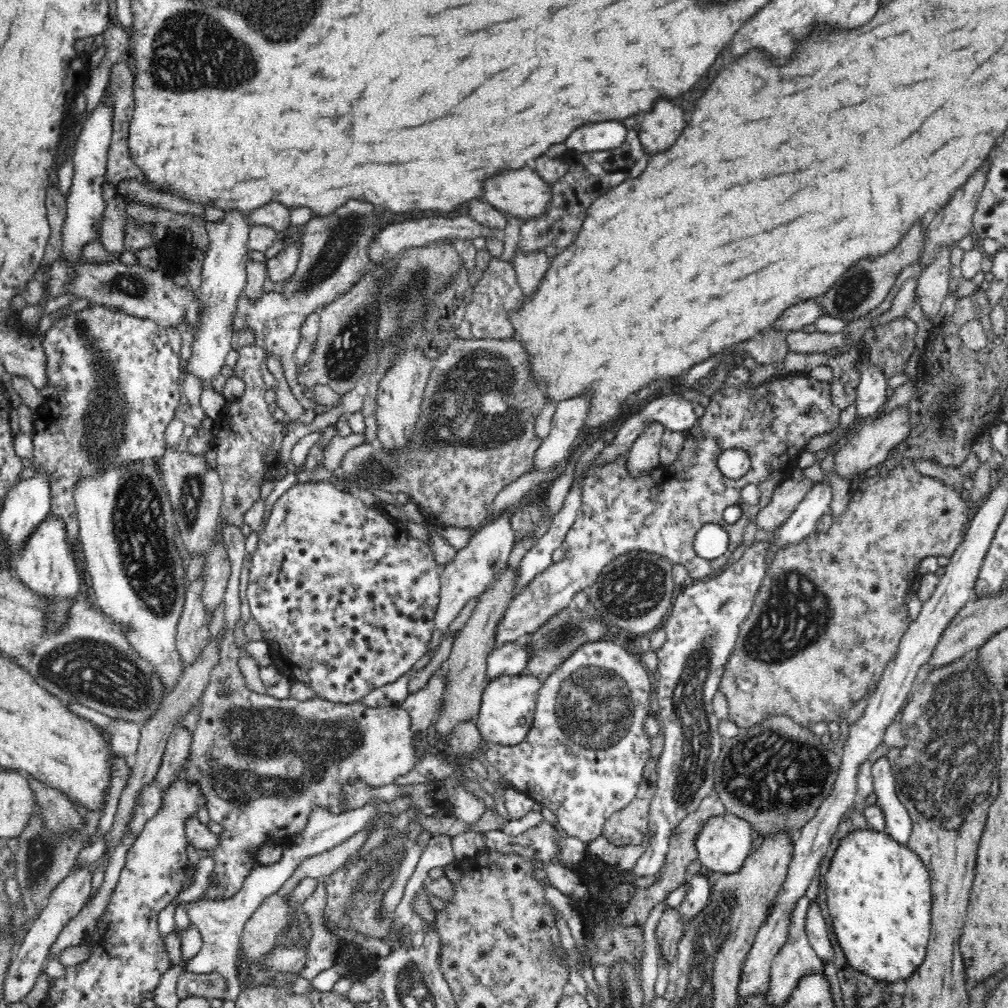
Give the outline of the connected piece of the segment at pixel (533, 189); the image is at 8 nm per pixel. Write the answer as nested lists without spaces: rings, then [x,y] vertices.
[[[531,165],[516,170],[500,171],[488,177],[483,182],[482,199],[488,201],[493,207],[502,211],[508,217],[517,217],[526,222],[528,219],[539,217],[547,211],[551,201],[549,183],[547,183]]]

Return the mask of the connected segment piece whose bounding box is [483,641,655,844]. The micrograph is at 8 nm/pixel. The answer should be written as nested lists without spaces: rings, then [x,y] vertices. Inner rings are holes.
[[[597,641],[580,645],[546,680],[541,684],[537,698],[532,728],[528,731],[526,738],[516,746],[502,746],[491,743],[484,746],[483,751],[486,758],[495,770],[498,770],[501,778],[505,780],[504,786],[523,792],[535,800],[537,807],[551,810],[557,818],[559,825],[567,836],[579,838],[586,844],[593,842],[595,838],[602,836],[605,820],[610,818],[614,812],[626,808],[634,800],[640,782],[642,782],[644,768],[650,759],[650,737],[644,731],[644,720],[652,714],[655,708],[654,680],[647,667],[640,661],[639,656],[629,653],[621,641]]]

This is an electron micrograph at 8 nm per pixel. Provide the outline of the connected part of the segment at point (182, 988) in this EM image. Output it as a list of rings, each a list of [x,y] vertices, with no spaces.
[[[182,972],[178,978],[177,991],[180,1000],[189,996],[201,996],[208,1000],[213,998],[228,999],[227,984],[224,976],[211,974],[194,974]]]

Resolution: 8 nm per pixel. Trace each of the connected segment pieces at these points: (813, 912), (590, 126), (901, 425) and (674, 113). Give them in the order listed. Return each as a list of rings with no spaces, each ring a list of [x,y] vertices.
[[[816,900],[811,903],[806,914],[806,934],[808,934],[810,944],[821,961],[834,962],[834,949],[832,949],[830,934],[828,934],[821,910]]]
[[[616,120],[586,123],[575,128],[565,144],[568,149],[578,153],[612,150],[623,146],[627,130],[621,121]]]
[[[904,404],[904,406],[884,413],[884,416],[880,416],[871,423],[862,426],[858,434],[850,438],[835,454],[833,471],[840,478],[844,478],[850,483],[850,480],[856,474],[860,474],[860,472],[864,472],[868,468],[872,468],[872,466],[878,466],[880,462],[884,462],[892,448],[896,448],[898,444],[902,444],[904,440],[909,438],[910,434],[911,414],[908,404]]]
[[[660,98],[650,112],[641,114],[640,123],[640,143],[650,156],[670,148],[674,140],[682,134],[686,120],[680,106],[676,106],[668,98]]]

